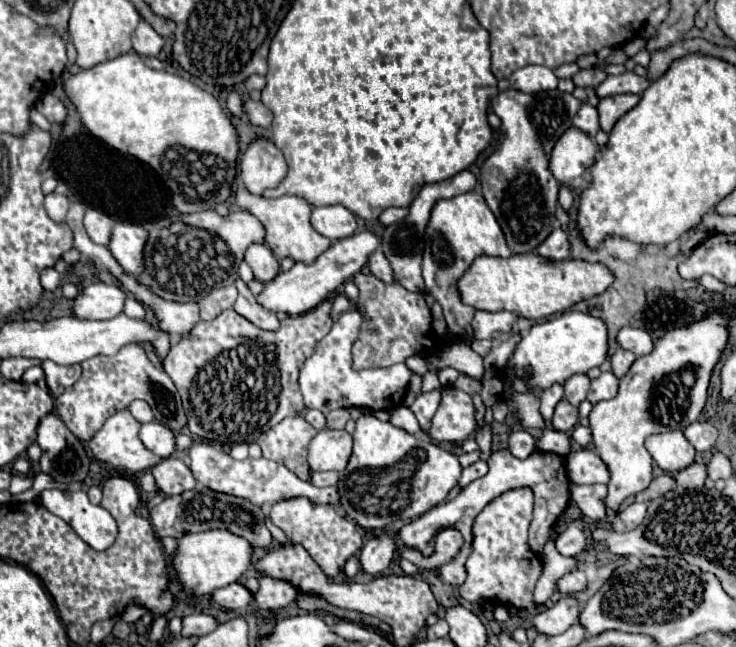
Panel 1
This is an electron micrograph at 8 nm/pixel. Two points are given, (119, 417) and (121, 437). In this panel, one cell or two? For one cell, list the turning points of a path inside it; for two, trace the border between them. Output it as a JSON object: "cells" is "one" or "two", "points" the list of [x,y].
{"cells":"one","points":[[122,432]]}

